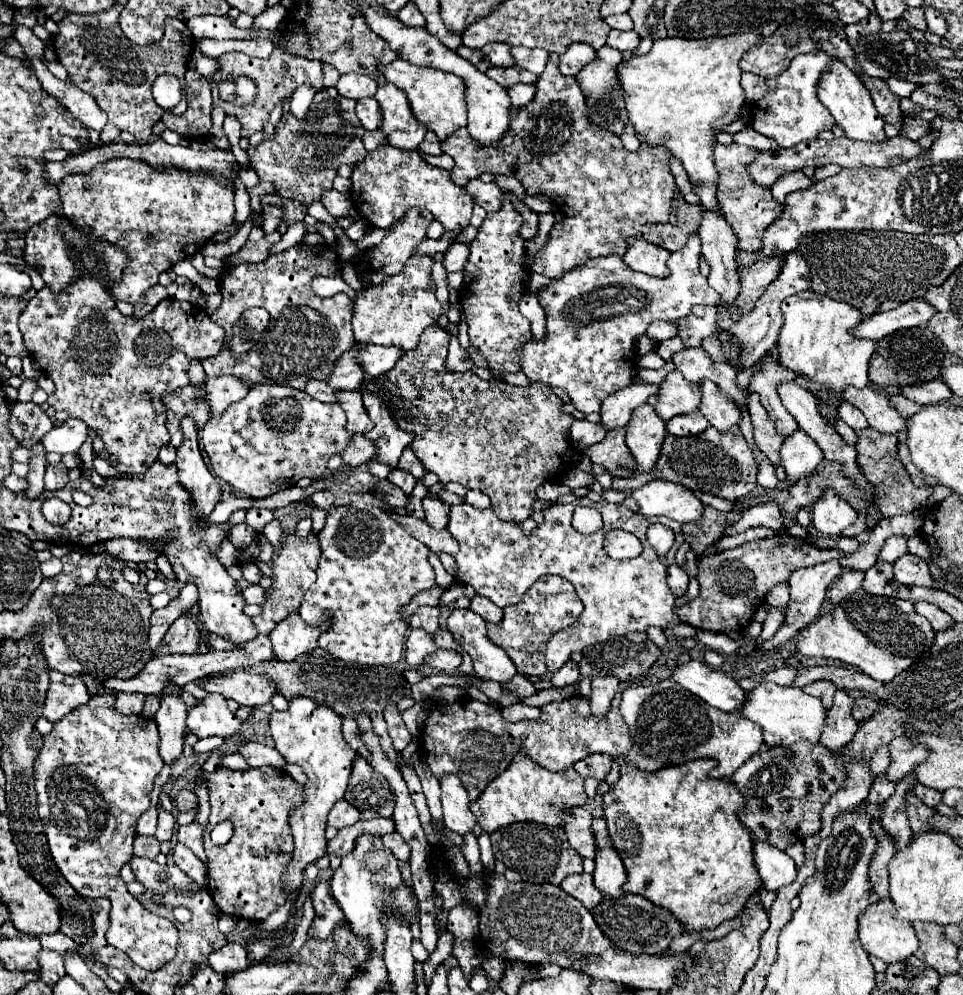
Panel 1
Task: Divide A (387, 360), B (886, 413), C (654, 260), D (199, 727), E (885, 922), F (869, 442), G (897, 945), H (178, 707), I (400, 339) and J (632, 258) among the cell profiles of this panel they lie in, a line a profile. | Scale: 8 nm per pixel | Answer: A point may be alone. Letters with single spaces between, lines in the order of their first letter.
A
B
C J
D
E G
F
H
I

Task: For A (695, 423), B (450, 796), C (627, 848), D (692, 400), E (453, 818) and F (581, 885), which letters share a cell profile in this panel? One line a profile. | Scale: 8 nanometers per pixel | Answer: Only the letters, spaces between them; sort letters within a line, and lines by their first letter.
A
B E
C
D
F

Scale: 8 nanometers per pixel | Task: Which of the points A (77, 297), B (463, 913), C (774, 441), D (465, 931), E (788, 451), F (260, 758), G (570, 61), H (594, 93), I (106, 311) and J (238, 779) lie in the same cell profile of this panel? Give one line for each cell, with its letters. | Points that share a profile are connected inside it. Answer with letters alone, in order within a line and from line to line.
A I
B D
C
E
F
G
H
J

